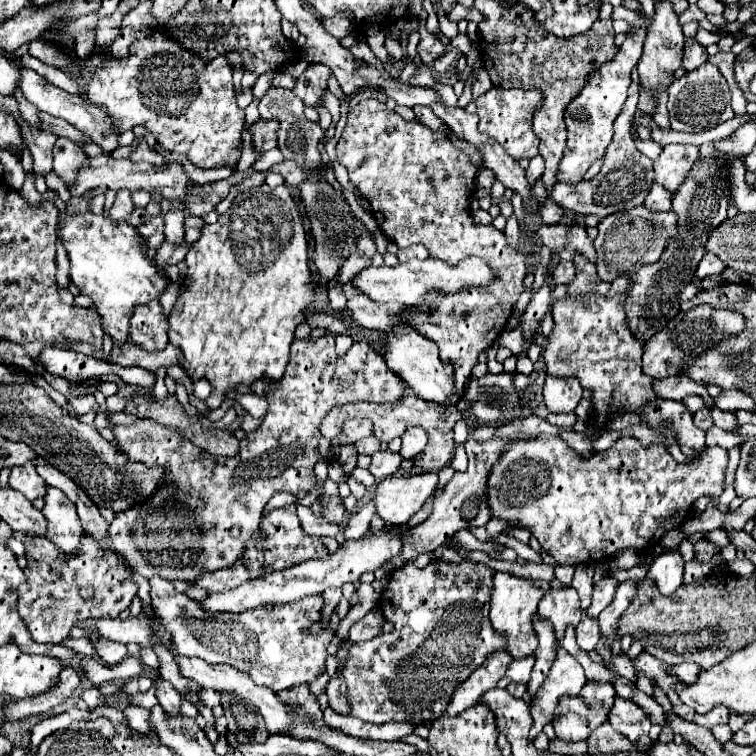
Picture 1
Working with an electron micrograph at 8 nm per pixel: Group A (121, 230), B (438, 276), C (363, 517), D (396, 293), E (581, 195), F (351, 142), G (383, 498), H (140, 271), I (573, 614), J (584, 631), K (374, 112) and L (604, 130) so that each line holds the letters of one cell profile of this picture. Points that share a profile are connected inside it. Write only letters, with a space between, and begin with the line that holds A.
A H
B D
C
E
F K
G
I
J
L

